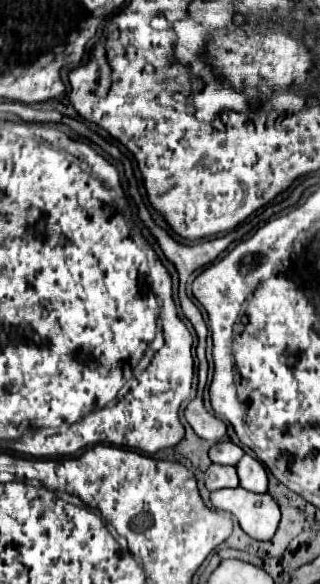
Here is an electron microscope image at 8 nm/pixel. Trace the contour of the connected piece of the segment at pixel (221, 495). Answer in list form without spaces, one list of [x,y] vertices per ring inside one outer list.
[[[242,487],[218,489],[210,493],[210,501],[218,511],[232,513],[242,531],[256,541],[268,541],[276,533],[280,509],[268,493],[258,495]]]

